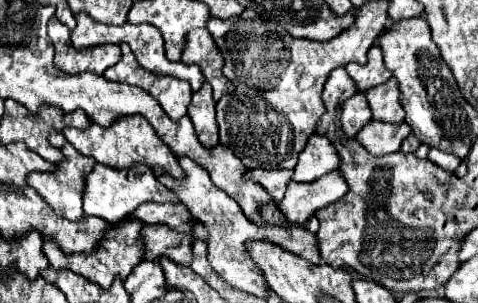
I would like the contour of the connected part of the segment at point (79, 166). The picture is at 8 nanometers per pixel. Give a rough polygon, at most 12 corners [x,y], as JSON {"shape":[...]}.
{"shape":[[59,131],[49,143],[63,153],[53,173],[29,173],[55,213],[83,215],[83,183],[95,161],[73,149]]}

